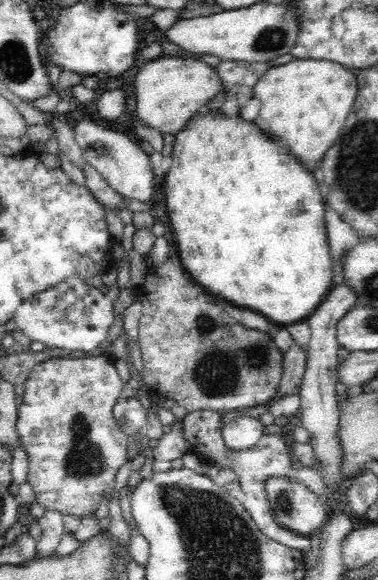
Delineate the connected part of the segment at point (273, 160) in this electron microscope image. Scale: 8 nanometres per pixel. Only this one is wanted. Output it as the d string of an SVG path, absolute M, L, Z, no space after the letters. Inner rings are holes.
M207 112L207 114L194 113L191 120L178 129L175 134L175 150L172 152L173 162L171 170L162 177L162 185L165 188L167 199L167 212L175 234L175 246L179 250L179 258L185 268L184 273L206 291L223 298L235 306L243 306L255 312L261 312L269 320L281 322L281 324L293 324L298 320L305 320L321 304L333 287L333 261L329 254L327 231L325 228L325 202L319 192L319 182L313 178L313 174L297 162L297 158L289 152L285 152L285 144L277 138L273 138L269 132L263 132L256 122L247 122L241 116L223 116L219 112Z

